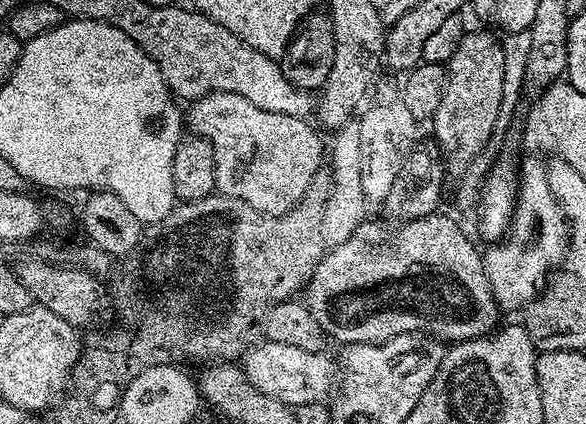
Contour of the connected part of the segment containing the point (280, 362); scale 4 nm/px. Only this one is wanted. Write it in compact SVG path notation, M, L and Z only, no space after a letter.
M261 341L244 356L243 370L267 397L275 397L296 408L308 402L324 403L334 394L339 371L334 360L332 363L327 356L325 353L307 353L307 349L294 349L291 345Z

